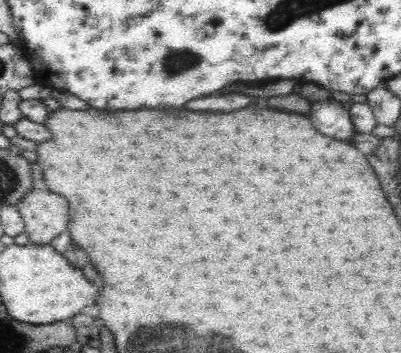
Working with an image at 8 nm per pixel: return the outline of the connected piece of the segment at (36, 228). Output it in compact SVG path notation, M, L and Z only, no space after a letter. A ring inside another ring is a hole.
M30 191L16 203L17 210L25 225L25 235L32 245L50 245L58 235L66 232L69 222L67 201L55 193Z

